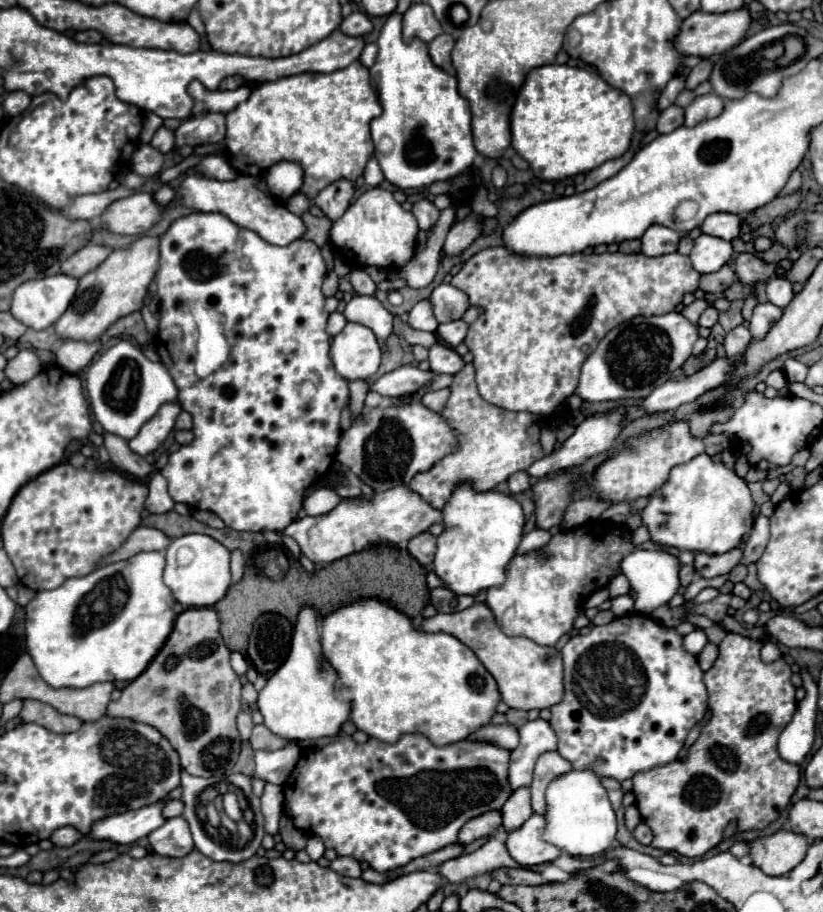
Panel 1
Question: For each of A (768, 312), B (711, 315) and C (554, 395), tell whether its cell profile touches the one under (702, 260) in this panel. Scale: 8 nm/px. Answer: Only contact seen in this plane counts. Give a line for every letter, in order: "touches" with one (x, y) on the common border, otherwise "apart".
A: apart
B: apart
C: touches (692, 266)

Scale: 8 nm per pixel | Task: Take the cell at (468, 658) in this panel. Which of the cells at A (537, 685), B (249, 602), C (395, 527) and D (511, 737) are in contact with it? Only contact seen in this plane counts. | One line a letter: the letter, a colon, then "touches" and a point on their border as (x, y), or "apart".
A: touches (468, 648)
B: touches (371, 598)
C: apart
D: touches (478, 729)

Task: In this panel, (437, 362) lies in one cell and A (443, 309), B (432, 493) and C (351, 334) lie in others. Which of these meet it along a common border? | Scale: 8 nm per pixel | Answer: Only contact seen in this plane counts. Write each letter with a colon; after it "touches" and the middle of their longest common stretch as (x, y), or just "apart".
A: apart
B: touches (460, 369)
C: apart

